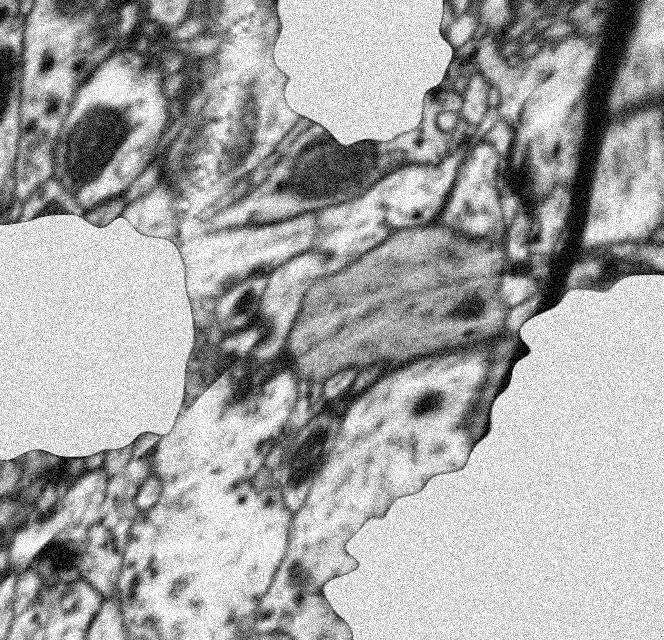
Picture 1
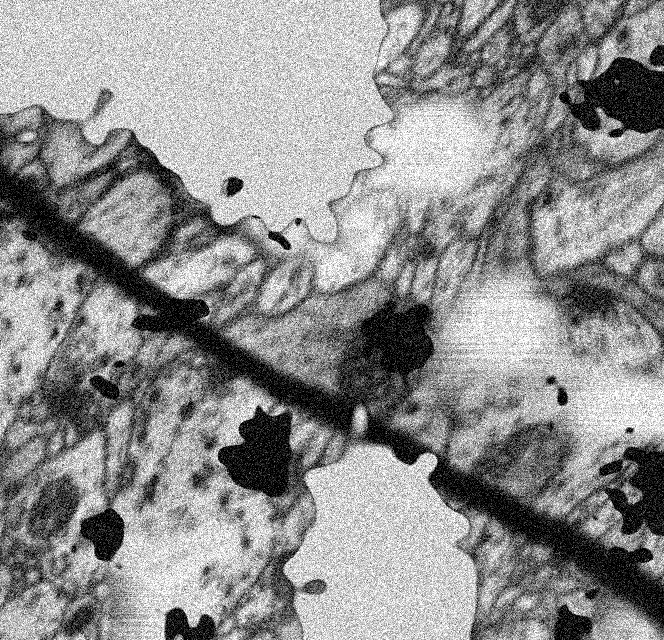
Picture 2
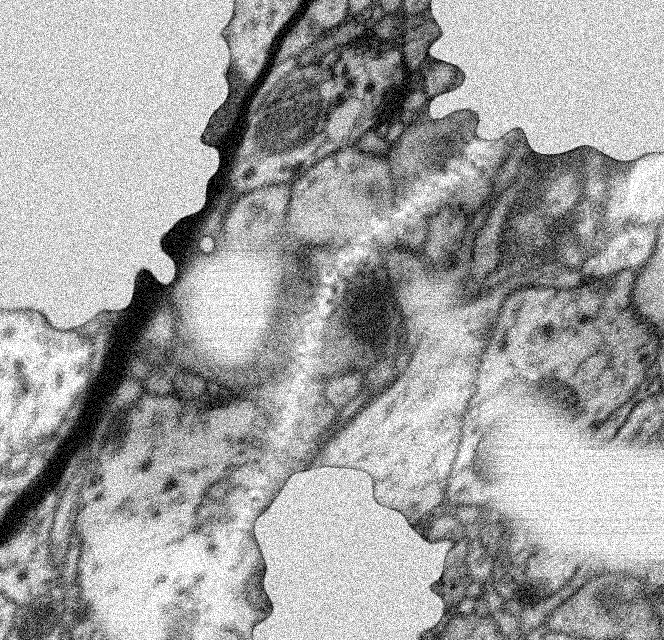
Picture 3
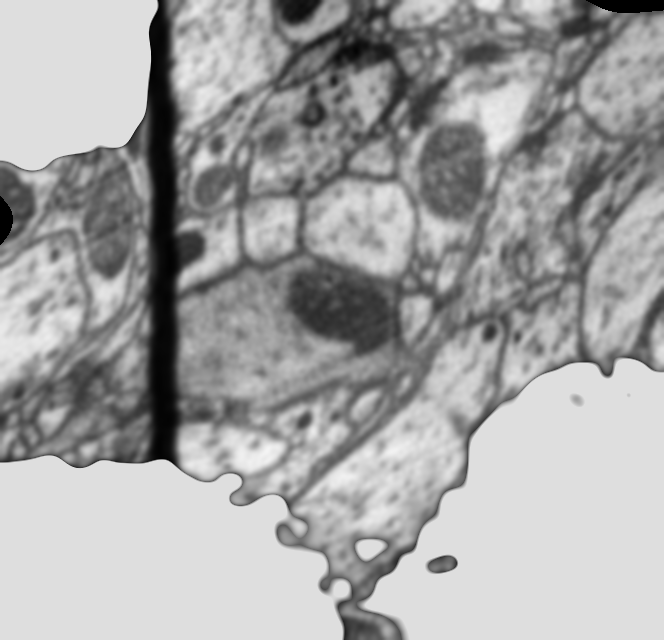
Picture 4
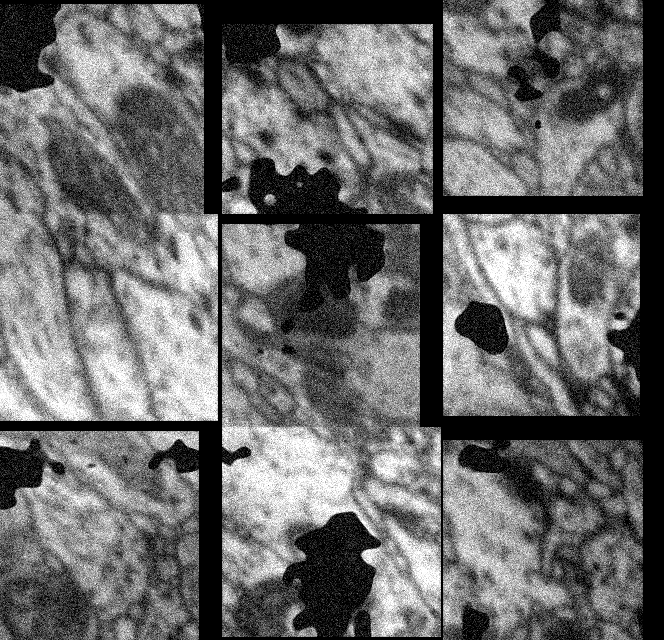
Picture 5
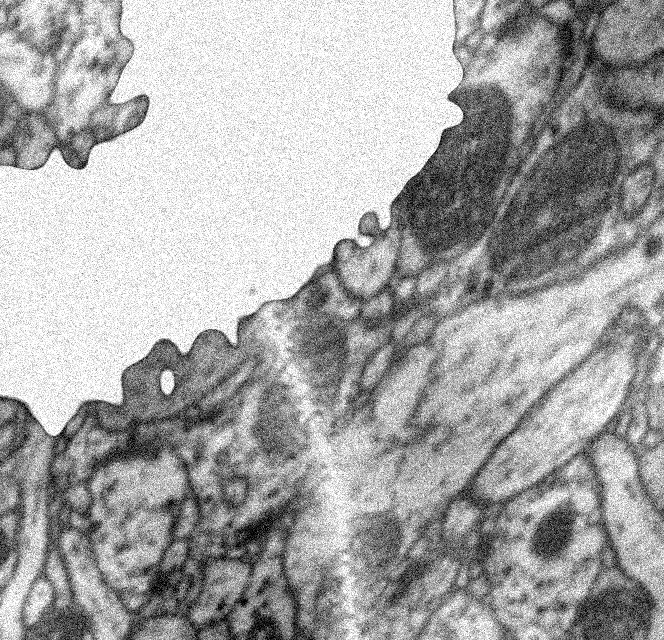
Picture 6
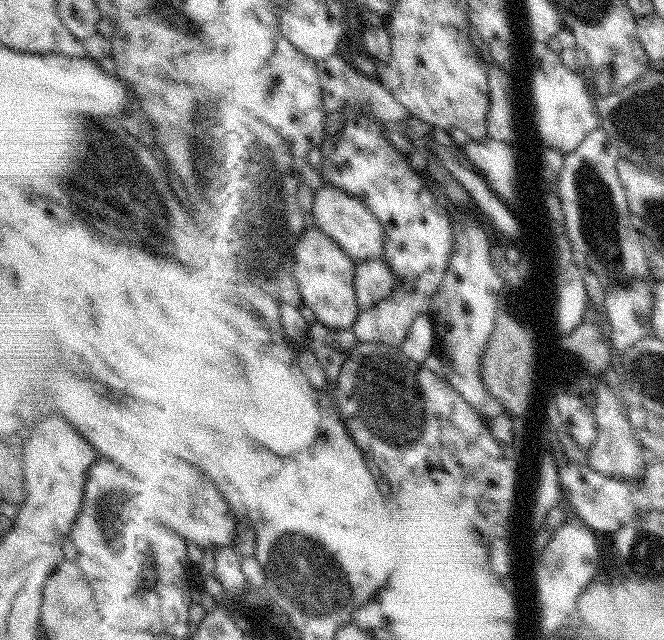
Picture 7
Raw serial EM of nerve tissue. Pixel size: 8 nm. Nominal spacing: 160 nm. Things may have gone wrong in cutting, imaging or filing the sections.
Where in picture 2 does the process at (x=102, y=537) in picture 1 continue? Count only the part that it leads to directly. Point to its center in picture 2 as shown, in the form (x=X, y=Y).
(x=58, y=519)

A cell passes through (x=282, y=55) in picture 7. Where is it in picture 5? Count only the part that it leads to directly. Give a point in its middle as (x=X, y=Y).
(x=299, y=152)

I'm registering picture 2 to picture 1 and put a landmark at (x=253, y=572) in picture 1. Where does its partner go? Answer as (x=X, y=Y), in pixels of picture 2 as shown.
(x=242, y=568)

